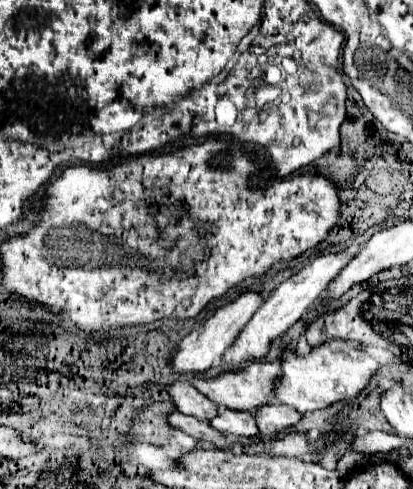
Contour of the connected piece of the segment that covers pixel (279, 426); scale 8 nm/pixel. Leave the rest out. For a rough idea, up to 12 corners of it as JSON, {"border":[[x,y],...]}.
{"border":[[280,402],[256,408],[262,438],[294,426],[302,414]]}

